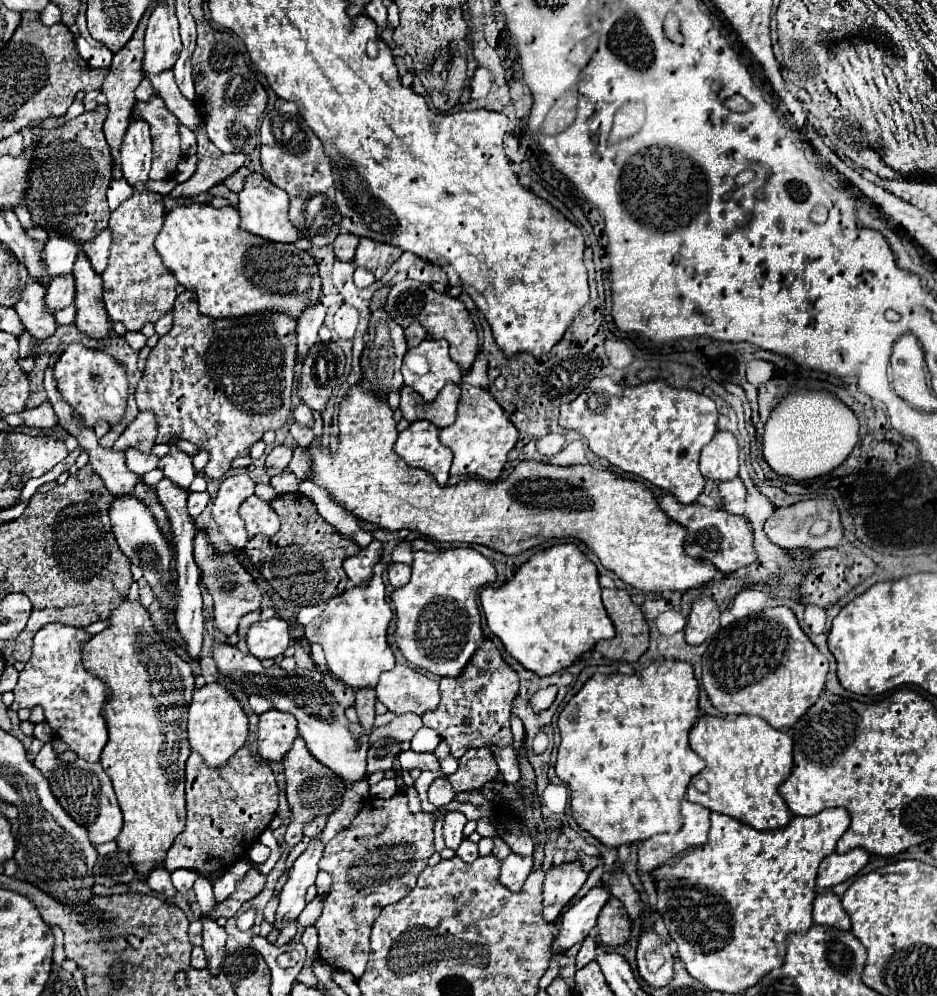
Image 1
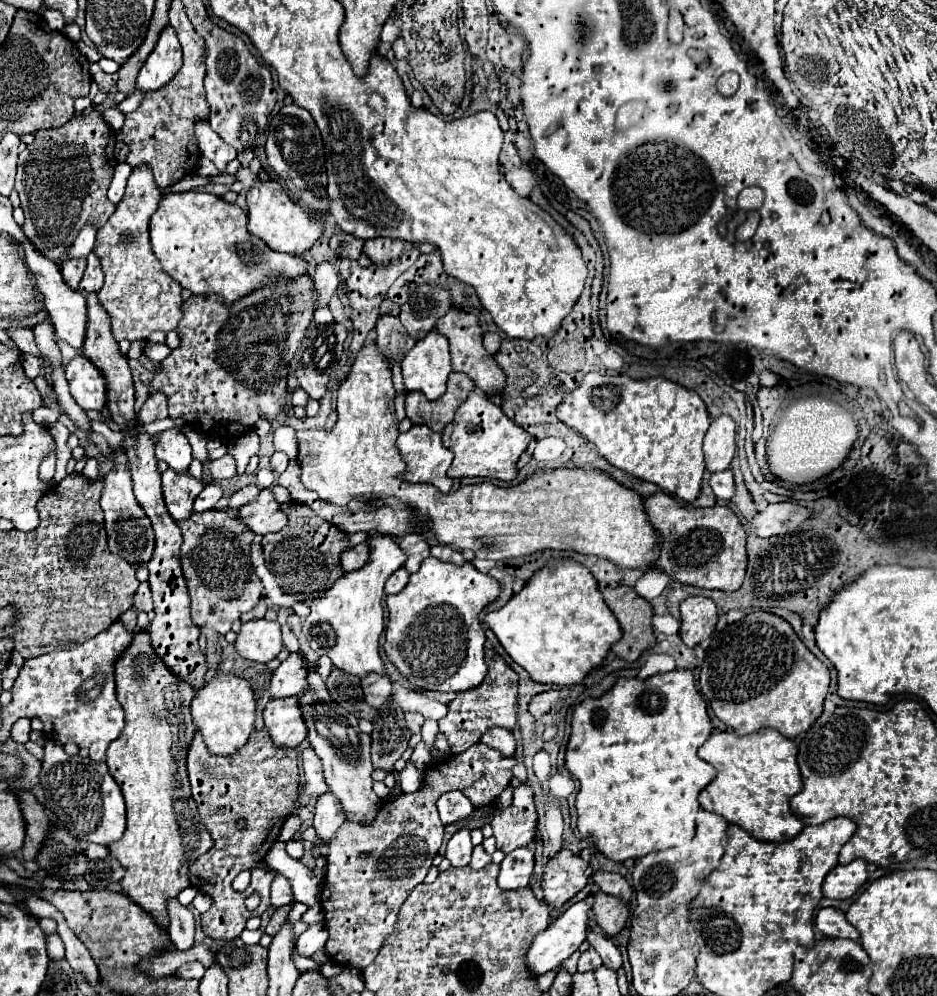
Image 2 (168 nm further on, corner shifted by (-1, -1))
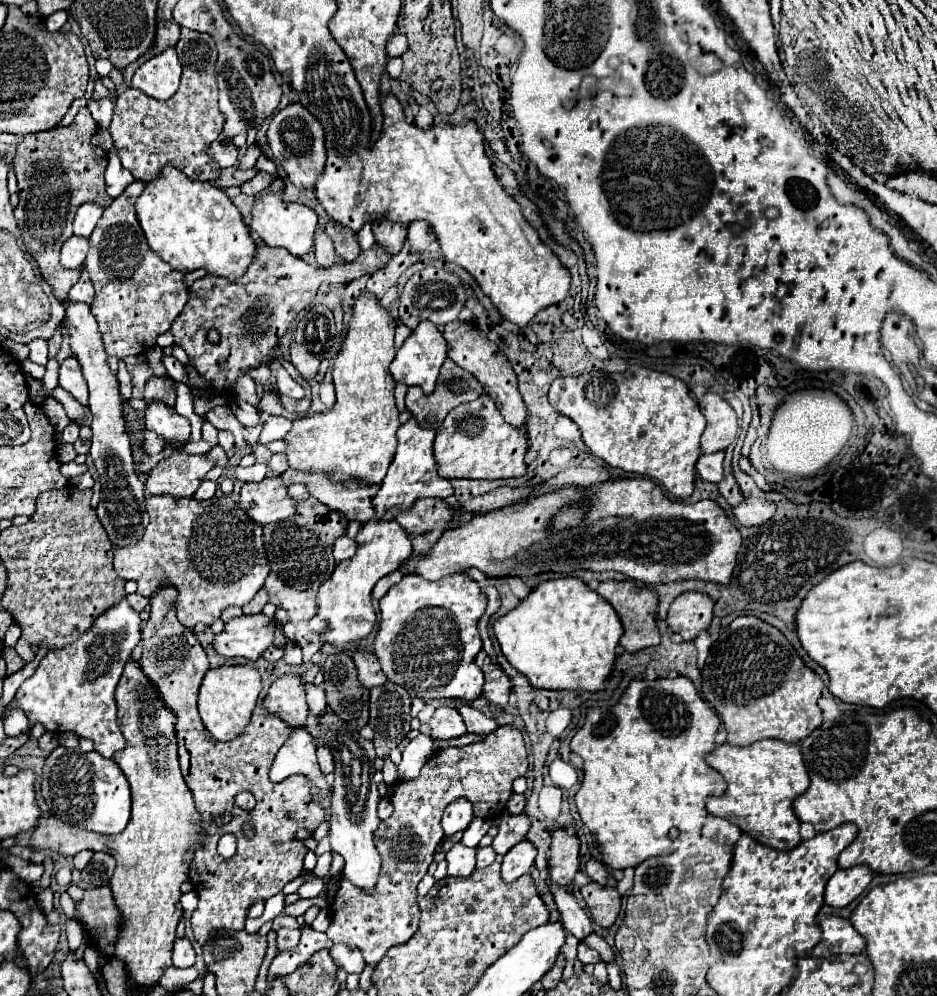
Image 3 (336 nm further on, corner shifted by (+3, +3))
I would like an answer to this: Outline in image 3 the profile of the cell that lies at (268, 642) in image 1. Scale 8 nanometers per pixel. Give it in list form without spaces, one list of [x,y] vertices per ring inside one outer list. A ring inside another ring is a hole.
[[[241,615],[229,619],[225,629],[213,637],[213,649],[223,657],[243,657],[257,661],[273,643],[273,619],[259,615]]]

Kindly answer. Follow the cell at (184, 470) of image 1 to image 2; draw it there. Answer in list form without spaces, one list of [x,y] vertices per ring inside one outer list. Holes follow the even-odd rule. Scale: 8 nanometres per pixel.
[[[177,427],[161,433],[159,443],[155,445],[155,457],[157,461],[165,461],[177,473],[185,473],[193,461],[191,445]]]

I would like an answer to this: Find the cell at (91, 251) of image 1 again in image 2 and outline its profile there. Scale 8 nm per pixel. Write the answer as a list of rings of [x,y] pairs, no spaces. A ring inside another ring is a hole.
[[[95,253],[87,255],[87,267],[83,273],[83,279],[79,283],[79,293],[87,295],[91,291],[99,291],[103,285],[103,269],[99,265],[99,257],[95,257]]]

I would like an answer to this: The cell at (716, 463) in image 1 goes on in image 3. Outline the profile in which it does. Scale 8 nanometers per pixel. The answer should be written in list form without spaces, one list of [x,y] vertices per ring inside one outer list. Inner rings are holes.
[[[707,391],[699,399],[699,409],[707,419],[707,427],[701,435],[701,451],[715,453],[727,449],[737,437],[737,415],[733,407],[717,393]]]

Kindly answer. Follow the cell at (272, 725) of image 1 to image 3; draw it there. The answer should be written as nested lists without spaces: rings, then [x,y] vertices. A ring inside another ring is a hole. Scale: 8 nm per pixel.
[[[295,673],[281,675],[269,687],[263,705],[269,713],[283,719],[287,725],[305,725],[307,721],[307,701],[303,689],[303,677]]]

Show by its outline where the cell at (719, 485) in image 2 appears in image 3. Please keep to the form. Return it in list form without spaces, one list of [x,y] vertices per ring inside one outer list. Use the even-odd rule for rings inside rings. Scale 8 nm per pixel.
[[[723,451],[701,455],[697,459],[695,469],[701,475],[701,479],[711,481],[711,483],[719,483],[723,479]]]

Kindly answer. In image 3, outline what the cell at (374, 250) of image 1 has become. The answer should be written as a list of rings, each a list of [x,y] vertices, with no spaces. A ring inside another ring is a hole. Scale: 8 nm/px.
[[[375,221],[373,223],[373,233],[377,243],[385,245],[389,253],[399,253],[399,249],[405,243],[407,237],[407,227],[405,225],[395,225],[393,221]]]

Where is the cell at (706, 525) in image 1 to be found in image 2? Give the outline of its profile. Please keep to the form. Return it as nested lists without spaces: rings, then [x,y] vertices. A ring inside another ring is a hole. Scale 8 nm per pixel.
[[[655,493],[643,497],[645,511],[651,525],[661,535],[661,557],[659,569],[663,569],[671,579],[687,585],[737,591],[745,579],[747,571],[747,551],[745,551],[745,529],[737,515],[729,507],[707,507],[697,509],[693,505],[681,505],[667,493]]]

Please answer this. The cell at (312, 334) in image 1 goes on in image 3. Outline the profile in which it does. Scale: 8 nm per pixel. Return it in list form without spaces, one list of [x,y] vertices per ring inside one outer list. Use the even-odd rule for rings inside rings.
[[[317,233],[313,253],[315,253],[315,261],[317,261],[321,267],[331,267],[331,265],[333,265],[335,249],[333,249],[333,241],[331,241],[325,233]]]

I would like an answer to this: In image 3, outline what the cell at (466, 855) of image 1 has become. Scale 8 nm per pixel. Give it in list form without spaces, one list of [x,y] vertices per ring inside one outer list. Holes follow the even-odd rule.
[[[483,847],[477,849],[477,869],[485,869],[495,861],[495,851],[493,847]]]

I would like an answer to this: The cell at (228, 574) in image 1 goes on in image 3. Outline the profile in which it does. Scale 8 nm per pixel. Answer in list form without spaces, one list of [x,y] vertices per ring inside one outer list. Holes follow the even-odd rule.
[[[149,495],[145,499],[145,509],[151,517],[145,535],[131,547],[117,547],[113,557],[115,573],[125,581],[137,581],[137,593],[151,599],[159,587],[175,587],[177,589],[177,619],[185,627],[195,627],[197,623],[211,625],[219,619],[221,611],[229,605],[243,607],[249,603],[255,593],[263,587],[269,575],[269,561],[263,547],[263,527],[251,521],[243,509],[231,499],[207,499],[197,501],[195,497],[165,497],[165,495]]]

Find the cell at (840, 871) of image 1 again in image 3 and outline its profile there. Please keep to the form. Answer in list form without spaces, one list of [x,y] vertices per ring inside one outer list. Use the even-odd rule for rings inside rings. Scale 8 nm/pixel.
[[[867,865],[839,869],[825,887],[825,903],[831,907],[847,907],[857,899],[873,879],[873,871]]]

